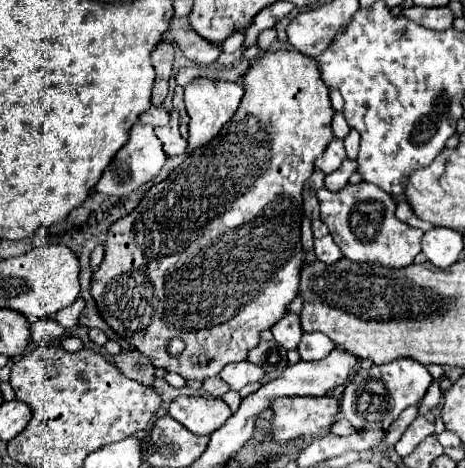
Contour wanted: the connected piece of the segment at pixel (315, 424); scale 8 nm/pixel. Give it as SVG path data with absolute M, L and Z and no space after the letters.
M279 397L275 401L269 401L271 415L271 435L277 445L285 445L287 441L295 437L313 437L321 433L323 429L329 429L335 421L335 413L339 411L339 405L333 397Z

